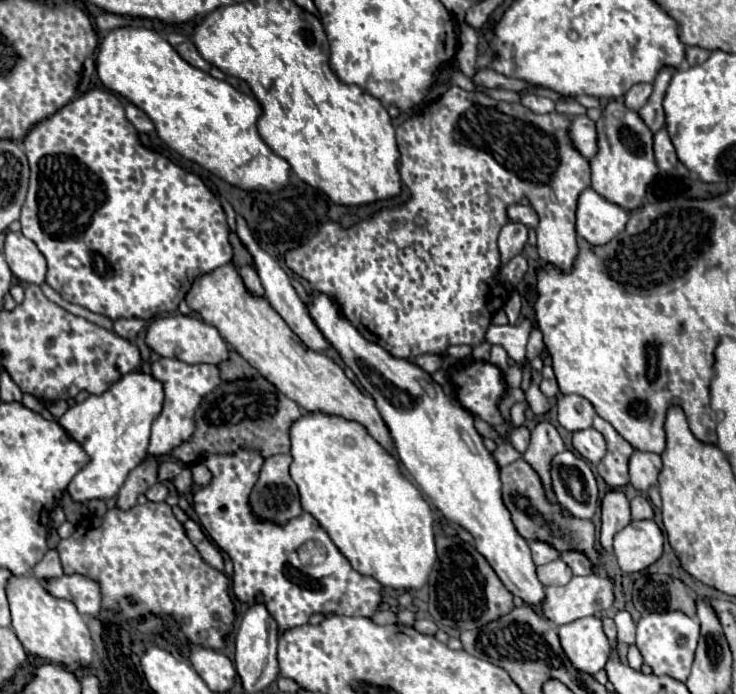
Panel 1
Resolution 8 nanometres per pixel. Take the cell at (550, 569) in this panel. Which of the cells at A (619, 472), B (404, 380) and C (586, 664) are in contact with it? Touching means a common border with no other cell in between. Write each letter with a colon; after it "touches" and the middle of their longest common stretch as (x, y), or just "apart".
A: apart
B: touches (538, 579)
C: apart

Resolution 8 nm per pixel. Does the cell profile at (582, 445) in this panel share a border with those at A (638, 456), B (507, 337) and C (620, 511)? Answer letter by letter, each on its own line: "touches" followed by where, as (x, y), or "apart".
A: apart
B: apart
C: apart

